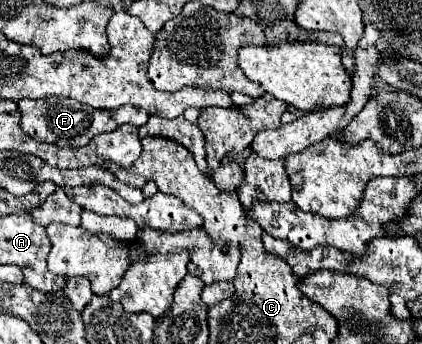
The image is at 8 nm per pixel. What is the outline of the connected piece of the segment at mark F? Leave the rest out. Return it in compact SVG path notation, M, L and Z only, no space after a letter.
M55 96L39 98L39 100L19 100L17 104L21 110L21 128L25 134L29 134L33 140L67 146L67 148L85 146L93 136L103 134L103 132L113 132L115 128L123 124L143 126L149 120L149 114L143 112L143 108L123 106L111 112L103 112L103 110L95 110L91 106L79 104L71 98L55 98Z

